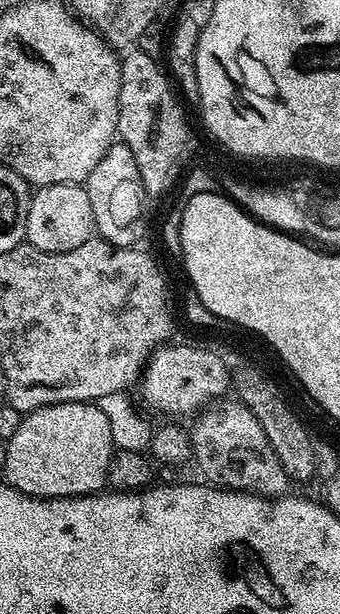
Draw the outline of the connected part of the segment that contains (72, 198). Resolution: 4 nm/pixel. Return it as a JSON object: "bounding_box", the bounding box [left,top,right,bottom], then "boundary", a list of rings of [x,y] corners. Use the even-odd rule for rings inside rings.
{"bounding_box":[25,184,95,252],"boundary":[[[48,184],[39,186],[30,195],[25,241],[44,252],[68,252],[95,237],[92,203],[88,200],[85,185]]]}

